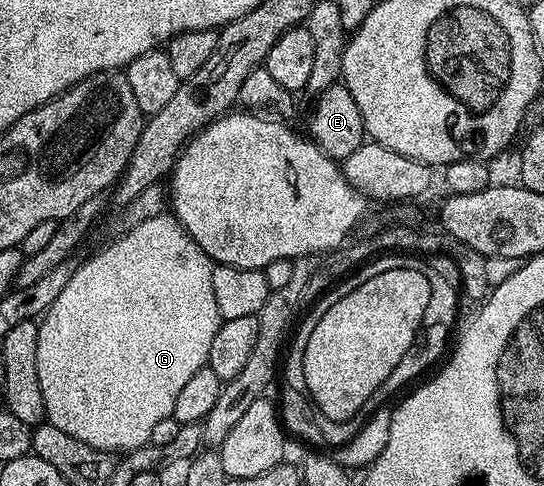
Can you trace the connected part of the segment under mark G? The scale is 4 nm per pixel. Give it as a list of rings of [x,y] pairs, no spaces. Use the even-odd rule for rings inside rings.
[[[163,214],[156,218],[148,218],[148,222],[140,222],[140,226],[129,229],[122,235],[126,236],[120,237],[115,244],[108,245],[103,252],[96,253],[91,260],[83,259],[79,263],[76,274],[72,274],[72,282],[64,286],[60,298],[56,298],[56,302],[52,302],[50,309],[41,317],[36,346],[40,394],[44,394],[48,423],[59,430],[64,430],[64,434],[72,434],[72,438],[88,446],[111,454],[125,454],[133,451],[134,448],[146,446],[151,443],[153,436],[150,435],[157,430],[158,424],[173,417],[176,397],[180,395],[182,387],[188,383],[188,378],[192,378],[196,370],[207,367],[208,350],[212,350],[212,338],[216,338],[216,330],[220,323],[216,294],[212,294],[212,274],[215,265],[173,215]]]

